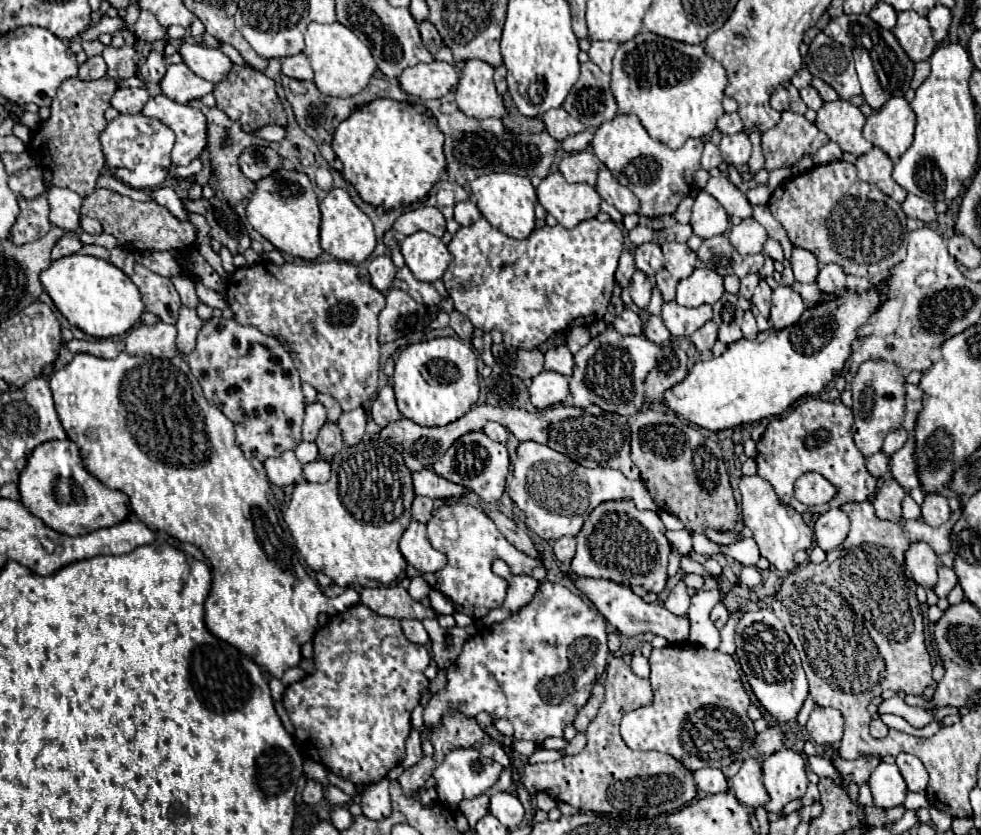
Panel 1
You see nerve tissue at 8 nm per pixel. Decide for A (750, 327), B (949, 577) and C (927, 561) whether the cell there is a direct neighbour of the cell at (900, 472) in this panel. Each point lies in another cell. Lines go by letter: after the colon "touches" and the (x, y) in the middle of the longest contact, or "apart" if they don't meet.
A: apart
B: apart
C: apart

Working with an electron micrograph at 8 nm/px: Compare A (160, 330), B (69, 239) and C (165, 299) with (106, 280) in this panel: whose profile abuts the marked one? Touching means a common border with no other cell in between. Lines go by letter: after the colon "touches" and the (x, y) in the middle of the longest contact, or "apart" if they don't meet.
A: touches (129, 328)
B: touches (65, 256)
C: touches (139, 291)

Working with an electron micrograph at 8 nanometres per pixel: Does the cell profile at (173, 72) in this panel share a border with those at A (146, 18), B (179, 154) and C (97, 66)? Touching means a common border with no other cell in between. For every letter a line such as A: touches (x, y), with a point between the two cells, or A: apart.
A: apart
B: touches (174, 100)
C: apart

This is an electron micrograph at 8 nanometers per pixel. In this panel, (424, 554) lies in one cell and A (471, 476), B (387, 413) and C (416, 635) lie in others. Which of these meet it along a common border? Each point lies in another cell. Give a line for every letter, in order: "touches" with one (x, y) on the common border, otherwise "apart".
A: apart
B: apart
C: apart

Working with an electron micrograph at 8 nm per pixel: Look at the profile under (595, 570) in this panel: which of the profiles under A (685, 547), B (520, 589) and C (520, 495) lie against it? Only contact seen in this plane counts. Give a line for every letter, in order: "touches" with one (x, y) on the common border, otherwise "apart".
A: touches (667, 538)
B: apart
C: touches (613, 500)

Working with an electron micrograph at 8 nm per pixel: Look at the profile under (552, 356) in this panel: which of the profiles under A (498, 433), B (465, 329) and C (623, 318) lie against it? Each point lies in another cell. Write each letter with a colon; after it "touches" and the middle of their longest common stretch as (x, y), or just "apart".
A: apart
B: apart
C: apart

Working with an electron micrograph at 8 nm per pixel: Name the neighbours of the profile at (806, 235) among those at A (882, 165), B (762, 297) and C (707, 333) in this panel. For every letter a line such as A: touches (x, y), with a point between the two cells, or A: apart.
A: touches (875, 185)
B: apart
C: apart

